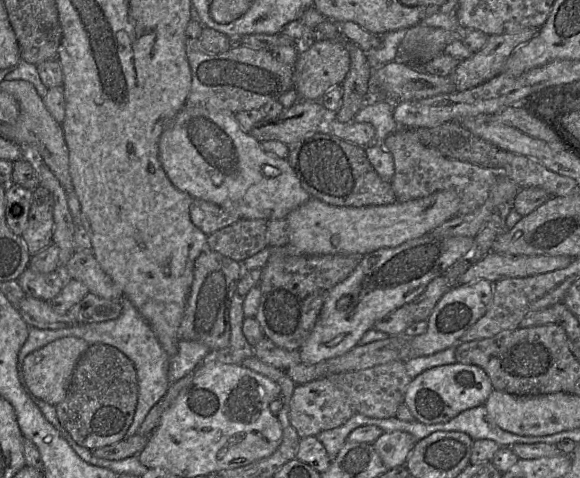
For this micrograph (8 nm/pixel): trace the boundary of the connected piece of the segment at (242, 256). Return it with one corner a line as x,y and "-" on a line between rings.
240,219
208,235
208,248
242,262
268,247
265,237
267,222
263,219

